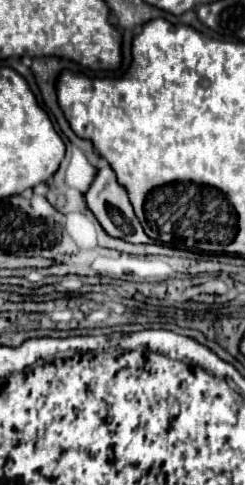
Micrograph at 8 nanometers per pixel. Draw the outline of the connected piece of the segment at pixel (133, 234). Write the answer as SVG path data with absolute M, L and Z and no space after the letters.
M101 159L97 163L97 177L91 183L89 191L85 193L85 199L87 199L87 207L95 213L95 217L99 219L99 223L103 225L103 229L109 235L121 237L121 239L125 239L129 243L153 243L145 235L143 227L139 225L139 219L135 217L135 211L131 209L131 201L127 197L127 189L123 189L123 185L119 185L119 181L115 177L115 171L111 169L111 165L105 159Z

